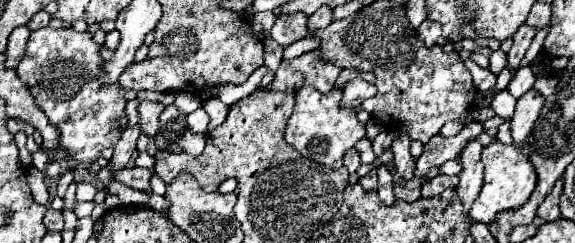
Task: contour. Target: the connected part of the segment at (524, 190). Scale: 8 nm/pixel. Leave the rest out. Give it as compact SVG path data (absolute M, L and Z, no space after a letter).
M492 141L488 147L484 147L482 163L486 167L484 187L470 209L470 217L488 225L490 221L494 221L496 213L514 209L514 207L520 207L522 203L526 203L536 187L538 177L536 177L536 169L530 163L528 155L524 155L516 145L504 145L500 141Z

